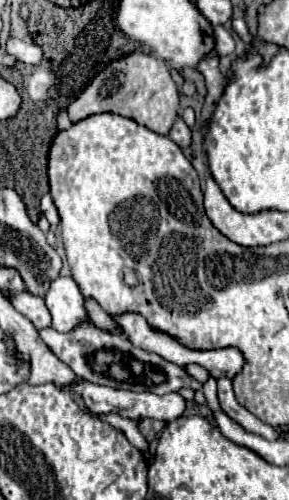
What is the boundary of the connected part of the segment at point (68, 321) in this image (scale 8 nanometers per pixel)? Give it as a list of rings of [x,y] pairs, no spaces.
[[[59,276],[55,282],[51,282],[45,302],[53,316],[53,328],[59,332],[71,332],[77,326],[91,322],[91,316],[85,308],[85,298],[71,276]]]

